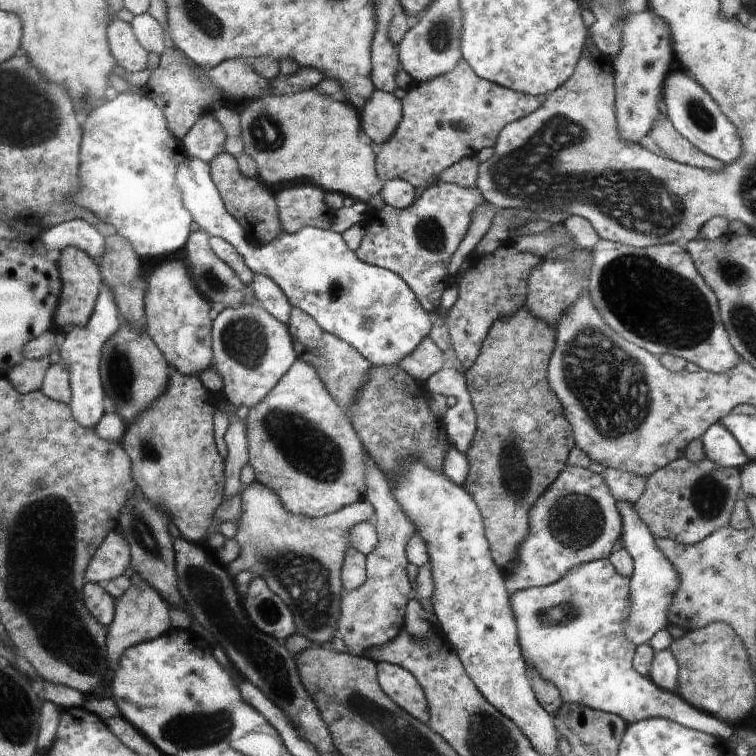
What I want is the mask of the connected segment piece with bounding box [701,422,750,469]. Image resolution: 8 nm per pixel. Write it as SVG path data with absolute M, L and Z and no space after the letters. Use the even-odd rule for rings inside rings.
M721 422L712 425L701 439L709 459L723 467L741 469L750 462L735 436Z

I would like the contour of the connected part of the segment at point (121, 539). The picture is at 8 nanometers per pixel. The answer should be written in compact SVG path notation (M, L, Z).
M118 531L110 533L93 554L85 578L90 583L105 584L130 573L132 551L128 540Z

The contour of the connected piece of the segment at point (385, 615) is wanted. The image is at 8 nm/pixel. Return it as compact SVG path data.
M366 451L366 500L373 503L376 515L377 545L365 560L368 576L360 588L343 592L339 638L353 655L364 655L371 649L391 643L407 626L405 614L408 594L413 590L406 574L409 560L405 551L408 540L416 532L413 522L406 516L391 491L390 480Z

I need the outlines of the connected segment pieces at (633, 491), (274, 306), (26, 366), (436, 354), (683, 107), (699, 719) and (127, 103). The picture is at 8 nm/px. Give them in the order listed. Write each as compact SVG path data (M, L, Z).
M608 468L602 476L608 483L614 498L619 502L631 503L635 503L644 494L648 478L646 475L635 475L630 471Z
M258 273L252 281L252 292L255 300L264 310L269 311L274 318L286 324L289 323L289 316L293 306L286 298L284 292L269 276Z
M49 356L26 359L21 365L16 366L8 377L22 394L35 393L41 390L44 375L50 365Z
M428 336L399 366L418 382L425 382L446 366L444 351Z
M680 68L680 72L676 70L666 78L662 98L665 99L669 121L684 138L697 146L698 150L718 159L723 165L740 161L744 156L744 144L734 122L720 110L709 91L685 70Z
M600 559L569 570L564 578L551 585L530 587L514 593L511 602L520 631L520 645L526 662L533 667L531 673L536 671L544 680L556 686L564 703L576 703L621 716L628 725L649 718L665 718L728 741L734 734L734 726L700 711L680 694L662 689L633 666L636 647L626 636L626 622L632 602L631 584L632 579L622 576L610 559Z
M145 90L136 93L112 93L111 97L108 97L102 106L94 107L93 110L89 112L83 125L85 126L85 134L81 146L81 178L84 181L84 189L73 198L73 202L81 207L96 212L101 220L101 224L112 224L119 235L128 239L134 252L140 259L166 256L166 254L172 254L172 256L176 258L176 256L178 256L178 248L182 248L184 244L188 244L186 240L189 240L188 234L190 234L190 213L186 210L186 206L184 206L181 190L176 182L178 168L184 164L185 158L190 155L186 149L185 141L178 140L174 134L171 134L165 115L162 110L158 108L157 104L152 99L148 98Z

